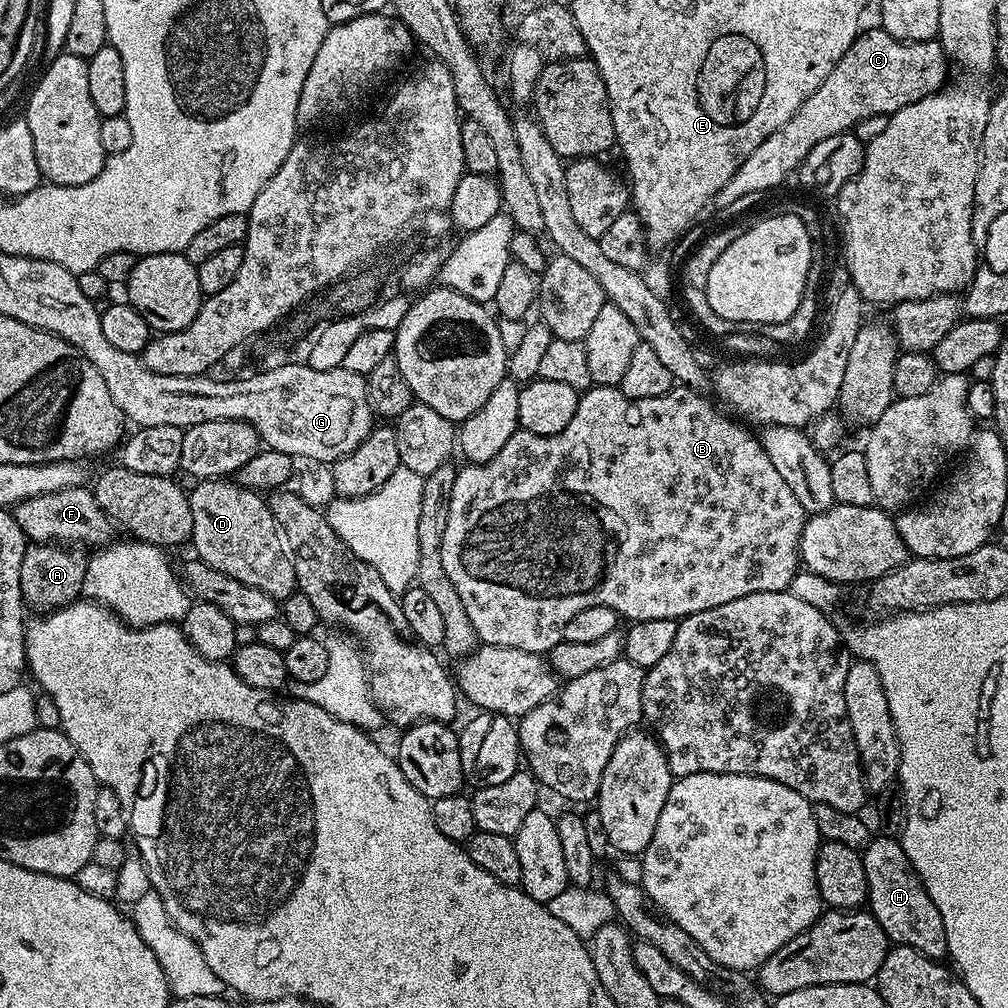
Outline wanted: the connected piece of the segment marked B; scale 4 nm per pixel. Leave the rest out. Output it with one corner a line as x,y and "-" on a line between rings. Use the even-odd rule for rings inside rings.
593,386
581,395
578,402
578,410
574,410
574,418
570,418
570,422
566,425
566,430
562,430
558,434
550,434
549,436
535,436
529,432
518,430
510,438
510,442
506,442
506,446
502,446
502,450
498,450
498,454
494,454
494,458
490,458
490,462
468,464
459,469
457,476
454,478
454,488
449,502
449,517
446,518
446,532
445,537
442,538
442,565
446,568
449,580
454,582
454,587
458,590
458,597
462,598
466,615
470,618
470,622
473,623
476,639
480,644
493,644
494,646
506,646
514,650
547,654
563,637
566,622
570,622
570,618
574,618
574,614
578,614
578,610
587,610
590,606
610,606
610,610
614,610
617,617
624,619
625,616
625,621
628,622
637,620
679,621
690,614
698,614
702,610
710,610
714,606
722,606
725,602
734,602
734,598
746,598
746,594
782,592
791,589
792,580
796,577
796,573
802,564
800,558
800,535
804,530
806,519
804,508
799,504
798,498
794,496
794,491
790,490
786,479
782,478
774,468
761,441
756,436
755,438
752,437
742,425
735,424
734,421
727,420
724,416
719,416
712,409
711,402
703,400
698,393
700,392
693,390
691,387
676,386
673,387
672,391
662,394
658,398
628,400
626,394
620,392
619,387

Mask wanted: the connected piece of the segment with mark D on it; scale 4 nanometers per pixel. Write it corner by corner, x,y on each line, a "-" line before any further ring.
228,478
201,480
196,489
188,492
190,514
194,518
194,530
190,541
196,547
195,555
205,560
211,568
222,574
230,574
230,578
238,578
246,586
254,586
266,594
270,594
278,602
285,600
291,592
297,591
294,562
284,545
284,538
278,530
278,522
274,522
274,514
268,509
267,499
251,488
243,488
241,484

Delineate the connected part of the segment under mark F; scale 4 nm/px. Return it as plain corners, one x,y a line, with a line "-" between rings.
84,486
60,489
15,505
14,515
25,537
32,542
63,542
68,546
79,545
76,544
79,540
84,544
96,544
92,546
107,545
113,539
113,521
100,509
95,495
86,489

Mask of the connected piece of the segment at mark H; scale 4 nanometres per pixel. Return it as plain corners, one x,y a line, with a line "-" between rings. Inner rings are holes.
876,834
862,849
866,882
868,883
867,911
882,926
893,945
901,944
907,948
918,950
932,960
943,961
948,956
946,942
946,925
942,922
942,914
938,914
938,906
926,894
924,883
912,869
910,858
906,858
906,850
895,836

